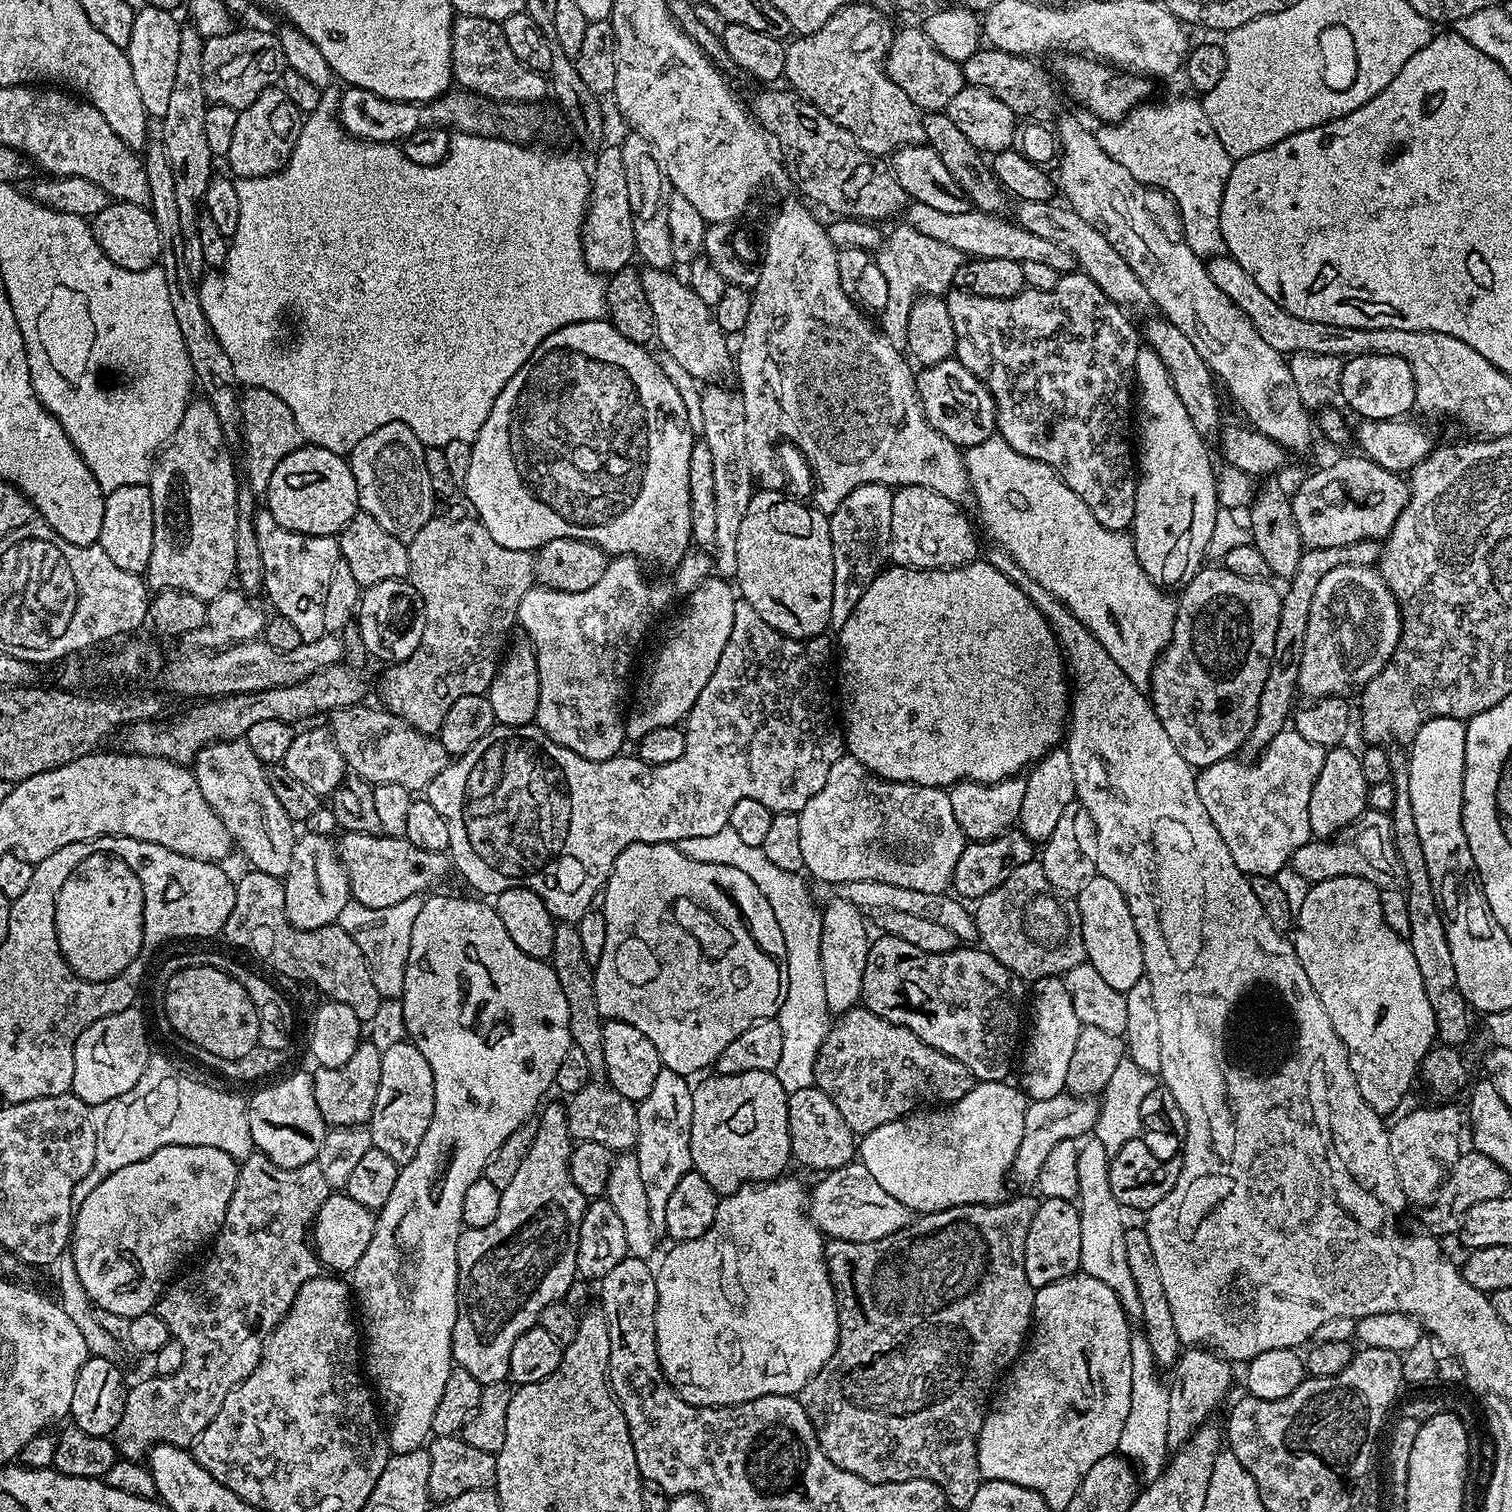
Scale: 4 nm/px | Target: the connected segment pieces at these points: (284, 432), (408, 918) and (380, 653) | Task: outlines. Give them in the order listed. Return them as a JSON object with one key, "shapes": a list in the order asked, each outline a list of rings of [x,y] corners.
{"shapes":[[[[264,388],[243,389],[241,400],[241,429],[242,443],[244,442],[244,468],[242,464],[242,476],[246,481],[247,487],[256,494],[267,493],[268,483],[270,482],[270,474],[274,474],[274,470],[278,470],[278,466],[282,462],[282,458],[286,458],[286,454],[290,454],[295,448],[301,447],[302,437],[298,430],[298,422],[294,422],[294,414],[290,414],[290,406],[286,406],[286,402],[282,402],[282,398],[278,398],[278,394],[274,394],[270,390]]],[[[411,896],[394,906],[382,906],[382,910],[355,902],[342,906],[338,921],[340,928],[346,930],[346,934],[354,938],[358,950],[362,950],[370,978],[374,981],[374,990],[378,990],[385,1001],[396,1002],[404,995],[406,962],[410,958],[410,934],[414,934],[414,918],[418,918],[418,910],[422,910],[423,905],[424,900],[420,896]]],[[[407,579],[387,580],[363,589],[358,609],[358,631],[364,643],[364,651],[385,665],[400,664],[422,642],[422,630],[426,630],[426,614],[420,592]]]]}

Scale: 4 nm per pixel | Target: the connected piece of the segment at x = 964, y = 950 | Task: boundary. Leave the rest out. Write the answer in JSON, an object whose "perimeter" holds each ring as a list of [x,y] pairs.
{"perimeter":[[[880,934],[877,937],[868,945],[866,970],[862,974],[860,998],[863,1007],[918,1034],[924,1044],[934,1046],[934,1050],[942,1050],[942,1054],[962,1062],[962,1066],[966,1066],[977,1081],[1007,1081],[1011,1077],[1008,1075],[1012,1072],[1012,1059],[1015,1056],[1017,1059],[1022,1044],[1020,1007],[1026,1004],[1025,981],[1013,976],[1006,966],[1002,966],[1002,962],[998,962],[998,958],[980,946],[958,946],[949,952],[932,954],[918,950],[918,946],[912,946],[897,936]]]}

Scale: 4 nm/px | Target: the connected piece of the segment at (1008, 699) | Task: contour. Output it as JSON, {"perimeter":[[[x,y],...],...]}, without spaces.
{"perimeter":[[[977,558],[971,564],[964,564],[960,568],[885,567],[880,575],[870,582],[870,586],[862,595],[861,601],[854,607],[849,621],[839,630],[838,638],[840,638],[840,644],[838,640],[838,704],[842,709],[842,731],[846,741],[846,752],[858,762],[862,762],[862,766],[866,766],[875,776],[880,776],[884,780],[897,780],[907,784],[934,786],[942,789],[947,789],[960,780],[973,780],[979,784],[993,784],[999,780],[1011,780],[1013,776],[1021,775],[1025,770],[1031,769],[1033,764],[1057,747],[1065,735],[1066,721],[1070,715],[1070,680],[1066,675],[1066,661],[1060,651],[1060,643],[1056,640],[1052,627],[1048,625],[1048,620],[1038,610],[1038,606],[1034,606],[1034,602],[1030,602],[1028,595],[1014,581],[1006,578],[1006,574],[1002,574],[1002,570],[996,570],[992,564],[988,563],[987,559]]]}

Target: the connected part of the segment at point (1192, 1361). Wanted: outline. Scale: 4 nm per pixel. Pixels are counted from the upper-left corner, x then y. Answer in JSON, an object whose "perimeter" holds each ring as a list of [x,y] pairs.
{"perimeter":[[[1188,1346],[1181,1351],[1179,1360],[1171,1369],[1172,1380],[1167,1381],[1170,1398],[1170,1418],[1166,1425],[1169,1449],[1175,1450],[1185,1444],[1197,1430],[1205,1427],[1212,1411],[1224,1400],[1232,1384],[1233,1365],[1223,1356],[1203,1347]]]}

